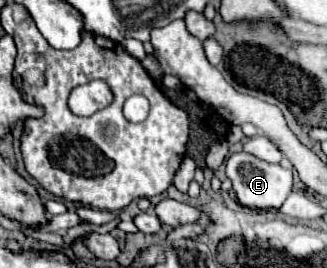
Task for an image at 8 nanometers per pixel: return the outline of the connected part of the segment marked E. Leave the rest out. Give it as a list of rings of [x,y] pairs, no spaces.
[[[244,151],[234,153],[232,157],[228,157],[226,175],[234,183],[234,191],[238,195],[238,201],[244,207],[250,207],[250,209],[278,211],[282,207],[282,203],[286,201],[286,197],[290,195],[290,191],[292,191],[292,171],[286,171],[280,165],[264,163],[264,161],[256,159],[254,155],[248,155]]]

